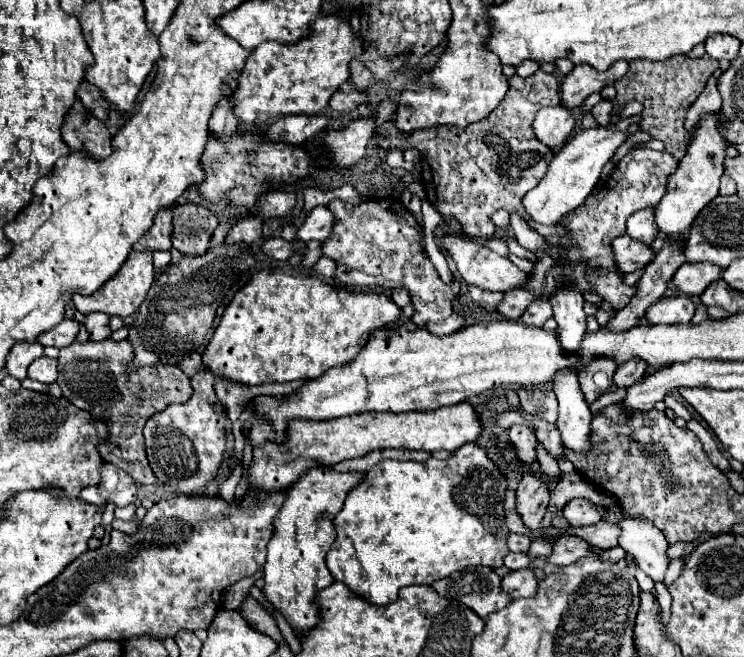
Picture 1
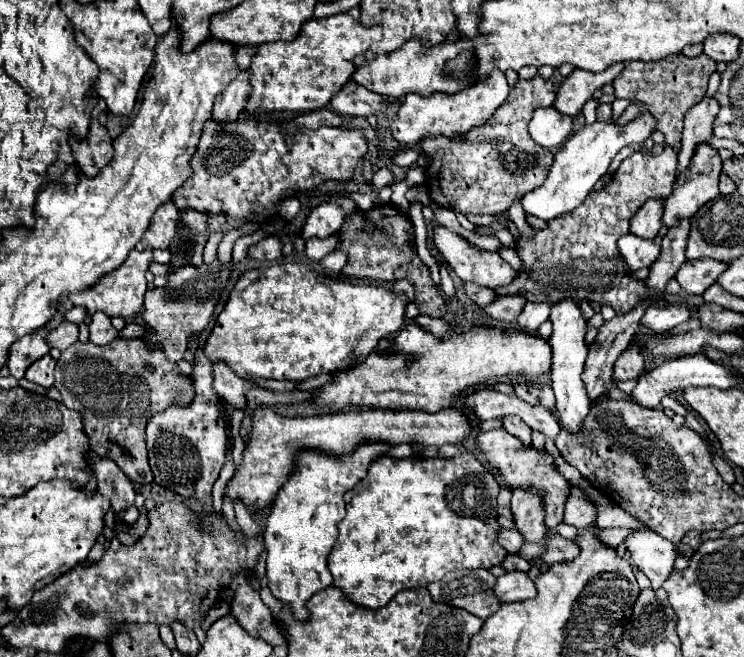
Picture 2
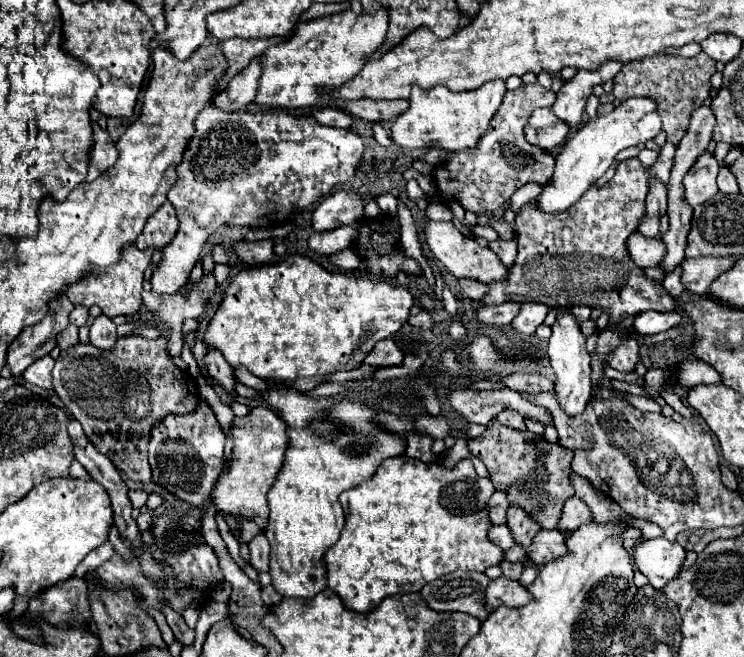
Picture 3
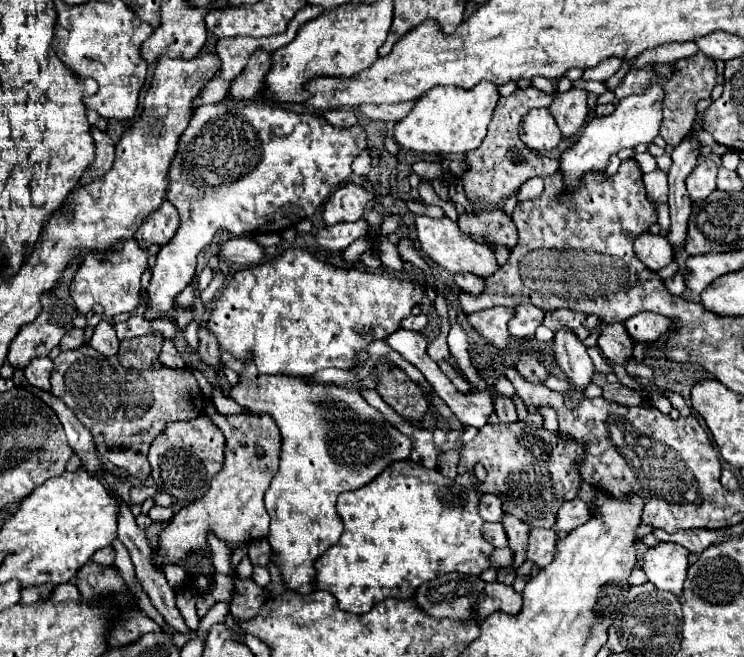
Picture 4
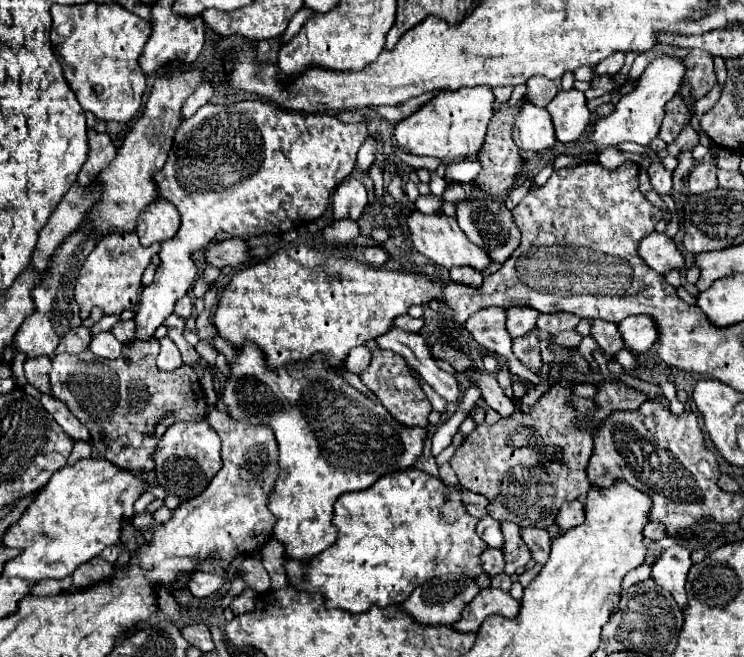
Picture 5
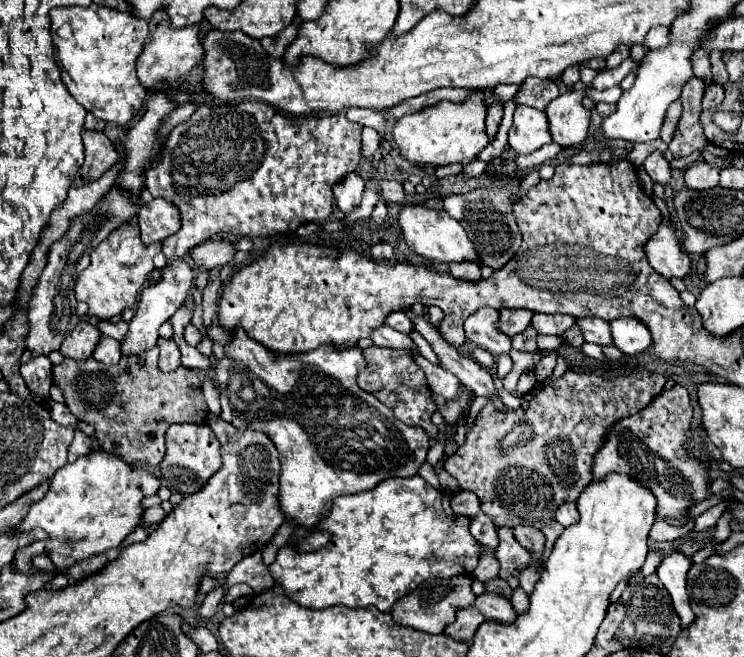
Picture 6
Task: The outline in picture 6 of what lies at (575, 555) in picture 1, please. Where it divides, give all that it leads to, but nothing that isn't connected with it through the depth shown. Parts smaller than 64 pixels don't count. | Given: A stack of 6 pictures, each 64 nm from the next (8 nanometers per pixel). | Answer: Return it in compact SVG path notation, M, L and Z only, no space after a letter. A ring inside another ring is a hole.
M516 526L516 528L514 528L514 536L518 538L518 542L520 542L524 548L532 550L532 552L538 554L538 556L546 550L546 546L544 546L544 536L542 536L540 530L534 530L534 528L528 528L528 526Z

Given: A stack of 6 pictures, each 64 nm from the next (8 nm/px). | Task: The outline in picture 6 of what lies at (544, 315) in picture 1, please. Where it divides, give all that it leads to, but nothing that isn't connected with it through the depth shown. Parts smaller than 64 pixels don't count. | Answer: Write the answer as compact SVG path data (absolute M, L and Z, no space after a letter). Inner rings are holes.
M500 310L500 330L508 334L510 338L516 336L518 332L524 332L532 324L534 312L528 310Z

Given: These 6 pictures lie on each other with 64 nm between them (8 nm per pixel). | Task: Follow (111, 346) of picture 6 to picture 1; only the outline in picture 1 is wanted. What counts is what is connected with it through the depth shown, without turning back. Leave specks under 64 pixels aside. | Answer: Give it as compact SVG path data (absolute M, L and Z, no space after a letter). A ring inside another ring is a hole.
M90 312L80 318L80 322L86 326L86 330L90 334L90 340L96 340L96 342L110 338L112 330L108 326L108 320L110 320L110 316L102 314L102 312Z

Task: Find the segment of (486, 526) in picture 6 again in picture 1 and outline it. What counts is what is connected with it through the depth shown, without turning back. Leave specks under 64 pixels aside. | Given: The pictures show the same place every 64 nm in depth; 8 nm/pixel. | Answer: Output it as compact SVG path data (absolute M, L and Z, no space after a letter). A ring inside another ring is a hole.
M512 534L512 536L508 538L508 548L510 548L512 552L522 552L522 554L526 554L528 548L530 548L530 544L532 544L532 538L526 536L526 534Z

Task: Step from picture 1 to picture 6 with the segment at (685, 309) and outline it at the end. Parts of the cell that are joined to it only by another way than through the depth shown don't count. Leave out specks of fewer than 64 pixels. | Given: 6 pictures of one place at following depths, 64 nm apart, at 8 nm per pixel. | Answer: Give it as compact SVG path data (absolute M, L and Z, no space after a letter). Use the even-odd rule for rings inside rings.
M620 318L610 322L612 324L612 338L614 346L626 352L628 356L644 352L652 344L652 334L642 320L634 318Z

